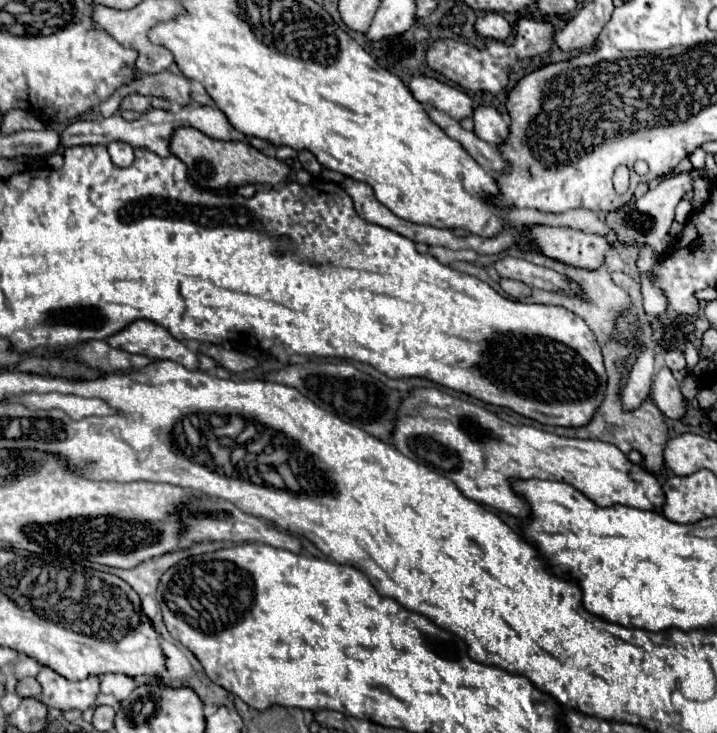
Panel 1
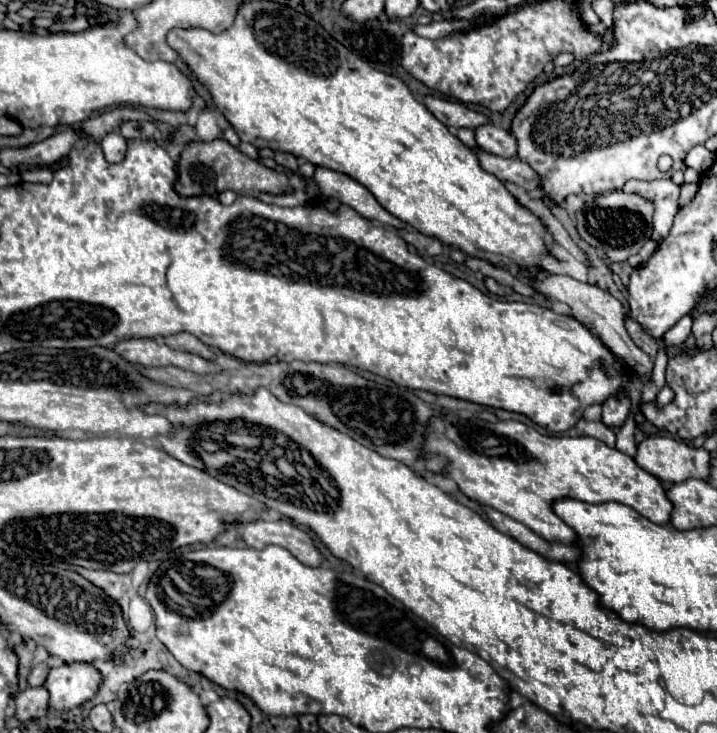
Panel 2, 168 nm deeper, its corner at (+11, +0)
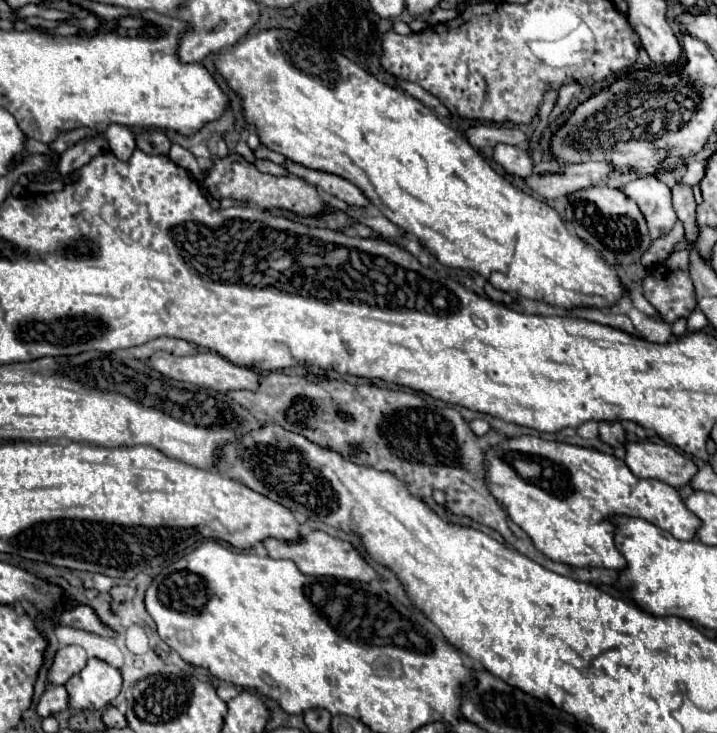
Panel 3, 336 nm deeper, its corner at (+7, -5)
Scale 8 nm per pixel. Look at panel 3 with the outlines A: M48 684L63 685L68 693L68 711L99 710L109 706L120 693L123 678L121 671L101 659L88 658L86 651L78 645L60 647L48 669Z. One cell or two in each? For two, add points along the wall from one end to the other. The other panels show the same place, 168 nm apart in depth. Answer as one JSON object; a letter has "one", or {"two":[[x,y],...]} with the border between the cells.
{"A":{"two":[[89,658],[83,667],[64,685]]}}

